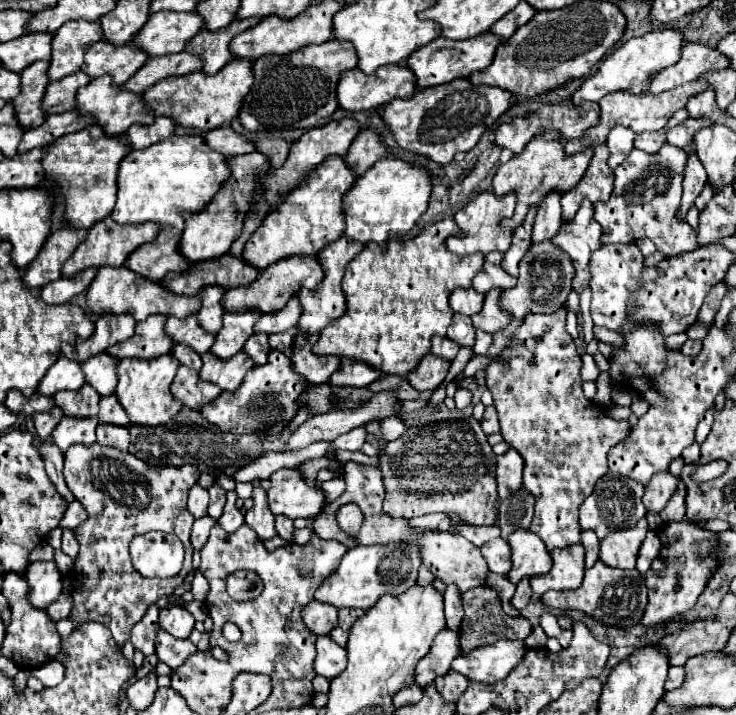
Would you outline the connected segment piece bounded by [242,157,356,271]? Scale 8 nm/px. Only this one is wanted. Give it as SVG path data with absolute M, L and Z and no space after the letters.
M342 157L326 159L252 233L242 253L244 263L250 263L250 267L258 267L262 271L268 265L292 255L318 255L322 247L338 241L344 235L342 195L348 187L352 187L354 179L356 175L346 167Z

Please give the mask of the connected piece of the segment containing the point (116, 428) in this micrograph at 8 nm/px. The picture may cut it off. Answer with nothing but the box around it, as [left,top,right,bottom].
[96,425,130,451]

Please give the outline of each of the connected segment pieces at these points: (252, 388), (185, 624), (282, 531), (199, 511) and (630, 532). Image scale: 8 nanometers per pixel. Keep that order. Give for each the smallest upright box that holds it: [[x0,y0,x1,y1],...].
[[202,351,304,433],[160,605,194,639],[276,515,294,543],[188,485,208,519],[600,517,648,569]]

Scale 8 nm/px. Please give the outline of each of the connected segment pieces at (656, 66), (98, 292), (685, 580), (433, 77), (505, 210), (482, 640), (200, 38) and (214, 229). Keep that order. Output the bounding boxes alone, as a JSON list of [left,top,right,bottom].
[[572,29,684,105],[86,267,200,321],[640,521,718,627],[402,33,500,89],[446,191,516,255],[460,585,532,655],[186,19,258,75],[178,151,270,263]]

